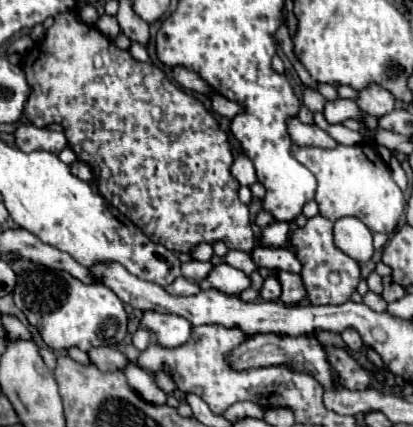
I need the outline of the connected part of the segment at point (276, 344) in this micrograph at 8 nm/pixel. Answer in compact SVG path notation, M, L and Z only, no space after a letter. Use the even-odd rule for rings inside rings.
M254 334L246 344L240 344L232 354L230 362L234 368L258 368L266 364L290 364L292 368L310 372L324 388L340 388L332 384L330 366L326 362L326 352L316 336L284 336L284 334Z

